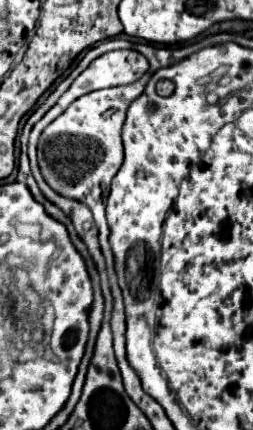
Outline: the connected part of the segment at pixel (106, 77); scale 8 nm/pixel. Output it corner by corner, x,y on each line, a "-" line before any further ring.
118,49
118,51
108,51
104,55
100,55
98,59
94,59
78,77
76,81
70,85
70,89
58,99
58,103
40,119
44,123
52,123
74,99
82,97
84,93
90,93
90,91
96,91
96,89
104,89
104,87
118,87
118,85
128,85
128,83
134,83
136,79
140,79
146,71
148,71
148,59
144,55
140,55
138,51
132,51
132,49

